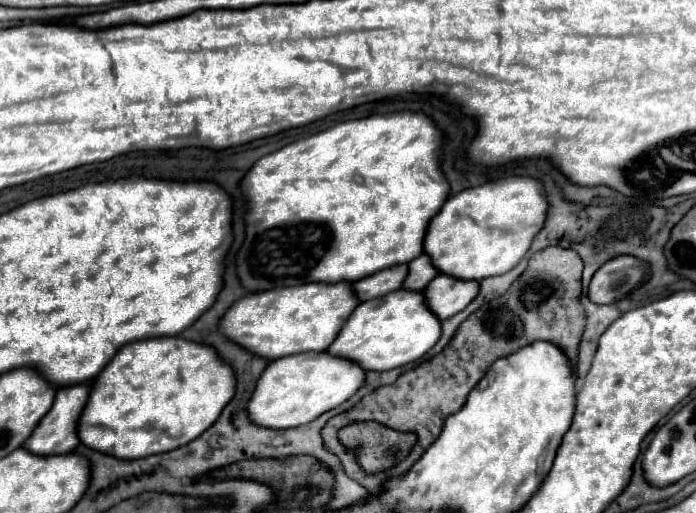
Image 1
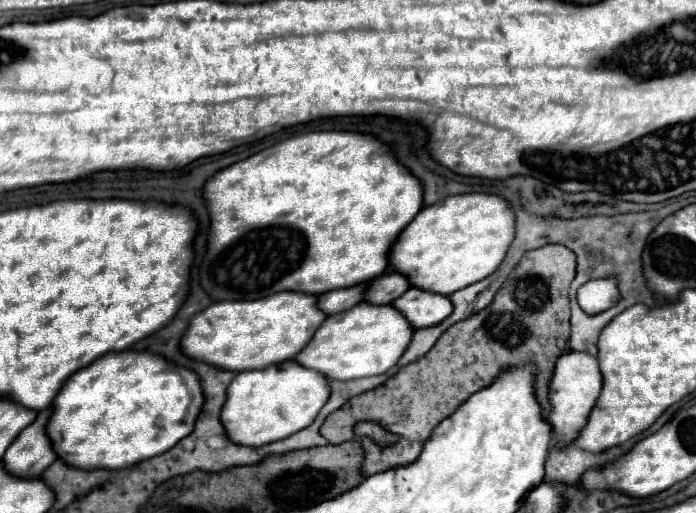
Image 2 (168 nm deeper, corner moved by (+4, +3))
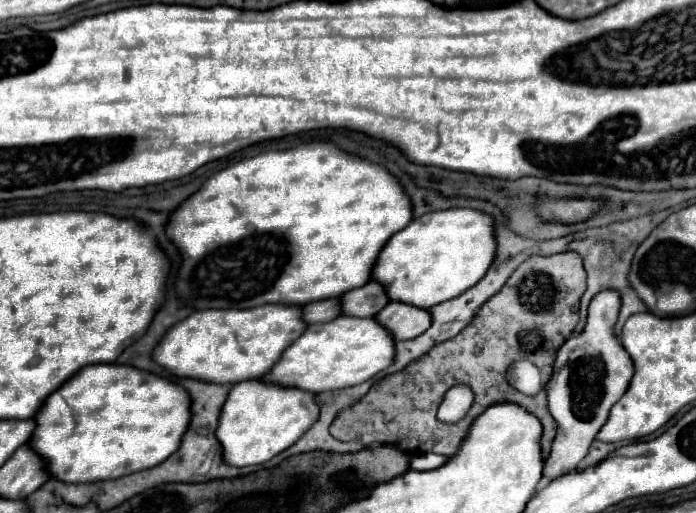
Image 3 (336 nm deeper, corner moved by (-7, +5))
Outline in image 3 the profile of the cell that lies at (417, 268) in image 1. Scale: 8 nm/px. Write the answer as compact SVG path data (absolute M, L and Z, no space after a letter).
M368 281L364 289L352 289L352 293L340 297L340 309L352 313L352 317L374 317L386 303L388 297L376 281Z

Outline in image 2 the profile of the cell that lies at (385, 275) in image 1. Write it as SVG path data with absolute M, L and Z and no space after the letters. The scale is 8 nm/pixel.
M361 283L357 287L345 287L341 291L327 291L325 295L319 295L319 307L327 315L347 311L365 299L365 289L367 289L367 283Z

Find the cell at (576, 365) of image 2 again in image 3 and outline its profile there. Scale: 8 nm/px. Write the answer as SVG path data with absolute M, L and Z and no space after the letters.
M608 289L604 293L598 293L588 307L586 327L580 337L572 335L558 349L554 375L544 387L548 393L548 409L558 425L552 451L542 471L542 475L548 479L562 477L564 473L570 473L578 467L578 463L586 457L596 433L606 423L612 405L624 395L630 385L634 365L628 357L628 351L622 347L620 339L614 333L618 309L620 295L616 291Z

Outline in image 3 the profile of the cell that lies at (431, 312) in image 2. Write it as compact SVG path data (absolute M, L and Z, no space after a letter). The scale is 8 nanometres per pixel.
M388 303L380 313L376 313L376 321L392 333L398 341L408 341L424 333L430 325L430 313L412 305L402 303Z

